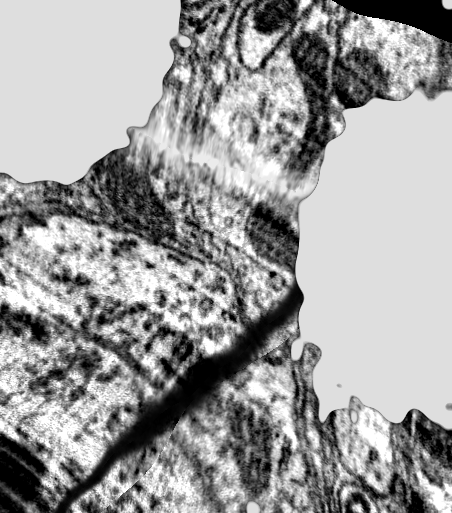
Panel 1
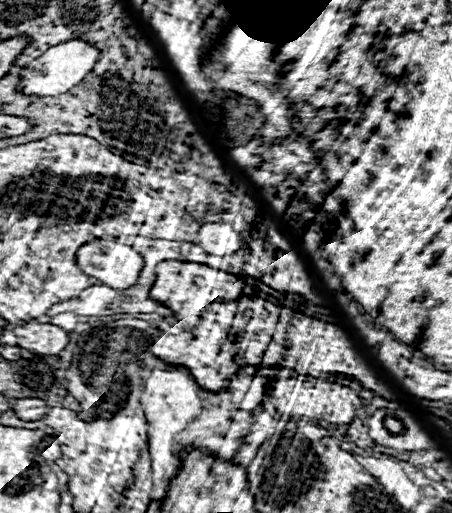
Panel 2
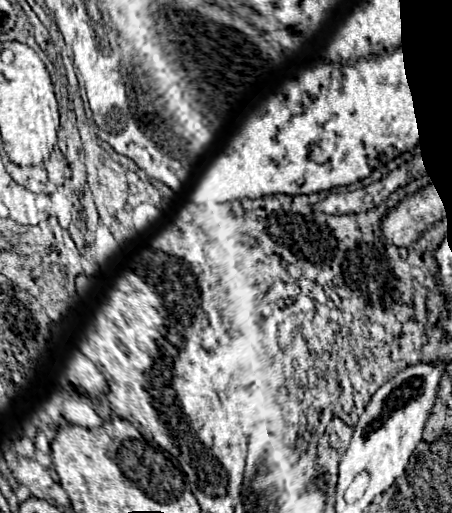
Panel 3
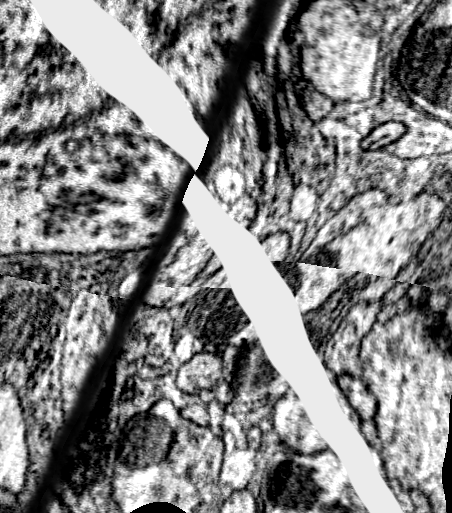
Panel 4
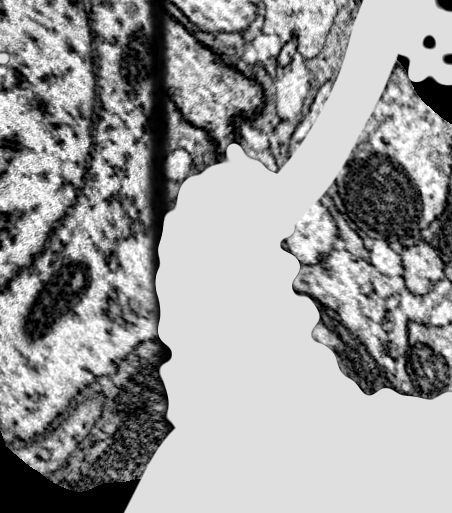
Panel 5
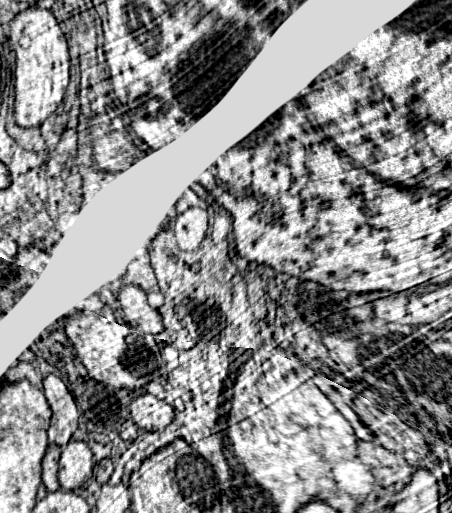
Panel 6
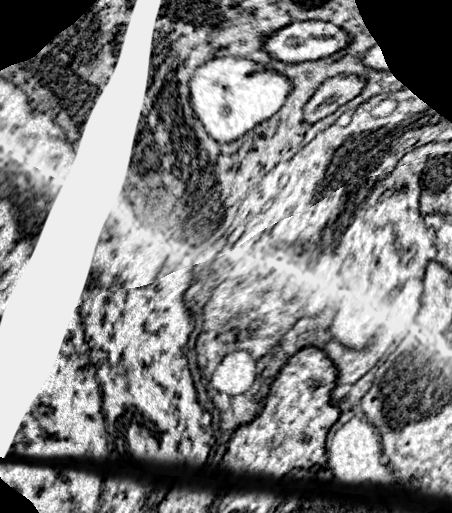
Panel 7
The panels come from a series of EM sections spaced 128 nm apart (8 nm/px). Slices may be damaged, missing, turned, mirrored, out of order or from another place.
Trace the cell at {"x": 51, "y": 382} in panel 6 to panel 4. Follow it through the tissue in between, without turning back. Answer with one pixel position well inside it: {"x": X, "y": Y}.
{"x": 342, "y": 352}

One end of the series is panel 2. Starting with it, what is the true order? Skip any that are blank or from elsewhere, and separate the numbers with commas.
2, 7, 5, 4, 6, 1, 3

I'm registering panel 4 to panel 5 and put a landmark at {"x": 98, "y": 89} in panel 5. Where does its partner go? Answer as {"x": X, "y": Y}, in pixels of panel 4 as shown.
{"x": 208, "y": 21}

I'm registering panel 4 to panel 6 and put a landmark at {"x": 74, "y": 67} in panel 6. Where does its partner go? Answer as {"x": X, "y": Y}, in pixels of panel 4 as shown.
{"x": 281, "y": 31}

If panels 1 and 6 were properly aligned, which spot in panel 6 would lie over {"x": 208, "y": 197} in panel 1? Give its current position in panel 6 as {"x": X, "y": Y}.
{"x": 258, "y": 336}

